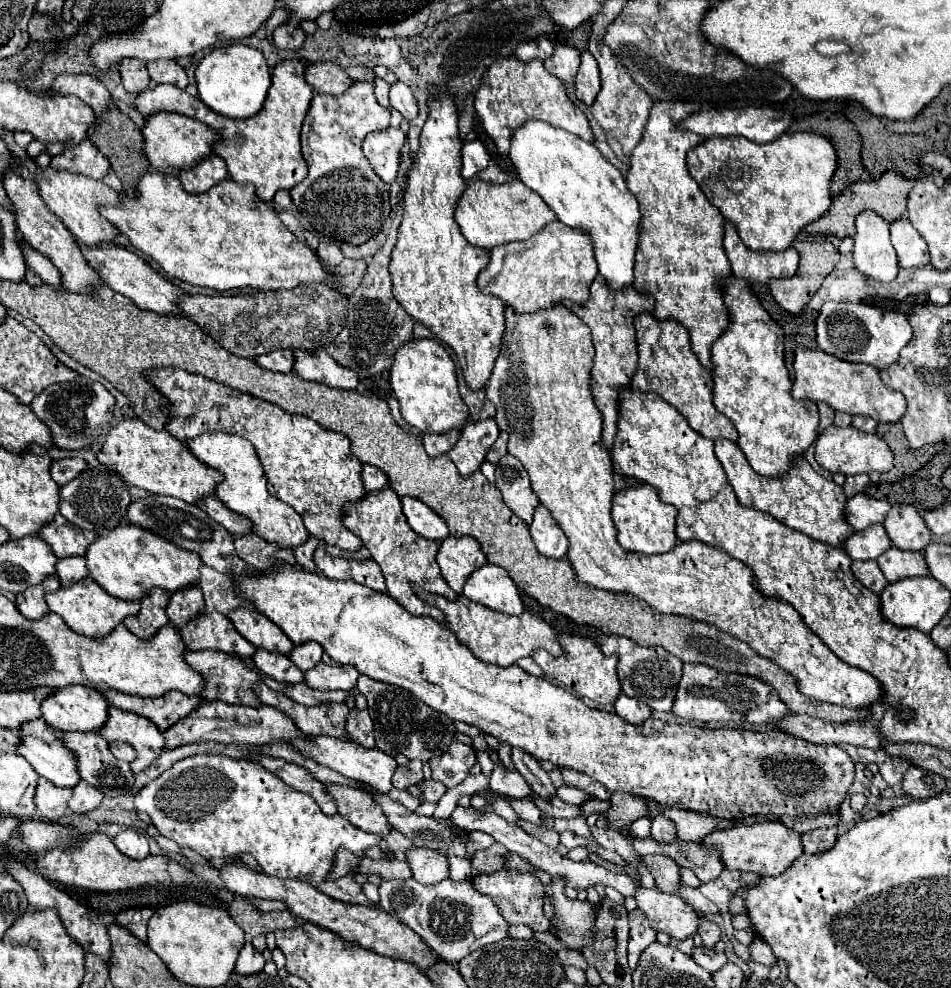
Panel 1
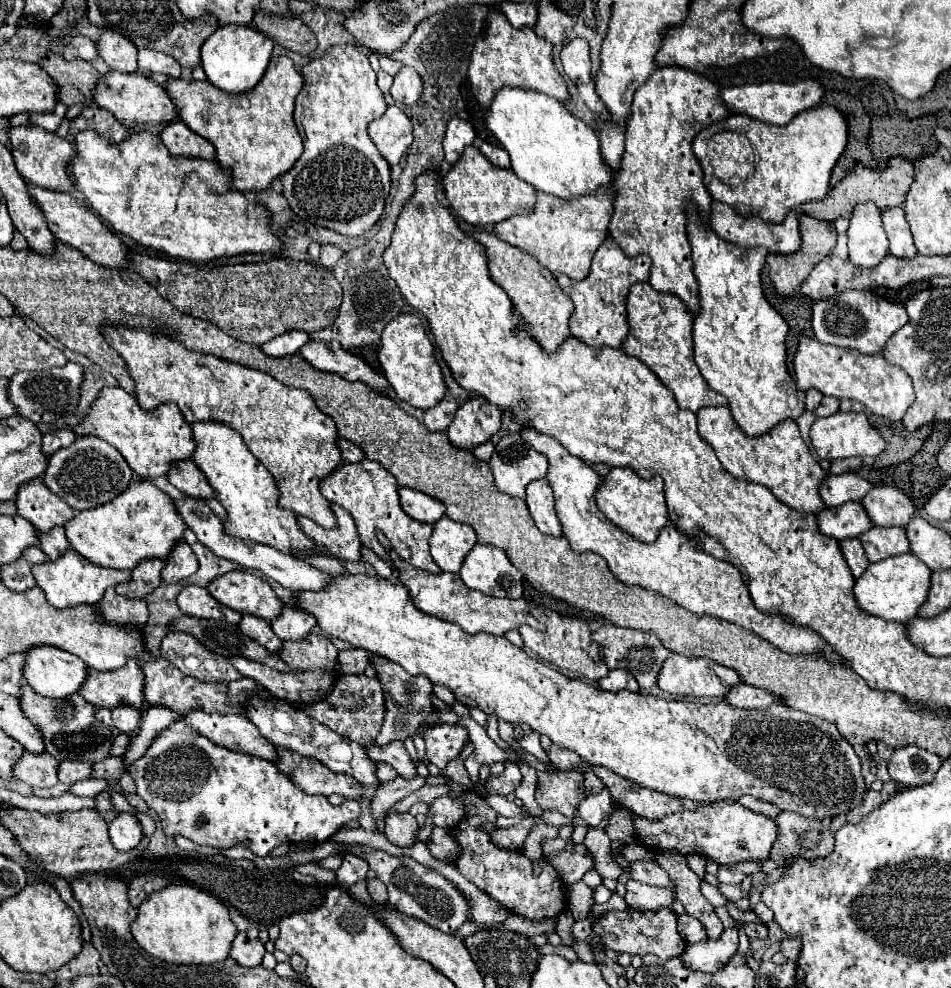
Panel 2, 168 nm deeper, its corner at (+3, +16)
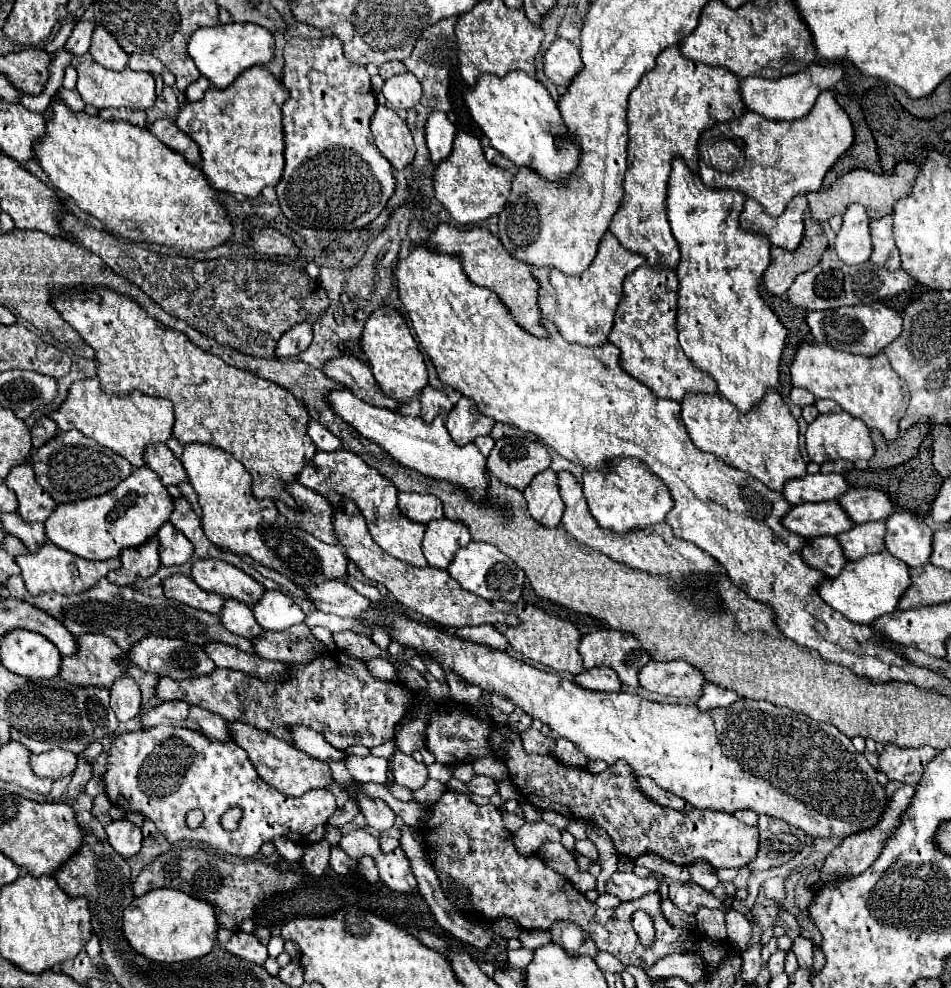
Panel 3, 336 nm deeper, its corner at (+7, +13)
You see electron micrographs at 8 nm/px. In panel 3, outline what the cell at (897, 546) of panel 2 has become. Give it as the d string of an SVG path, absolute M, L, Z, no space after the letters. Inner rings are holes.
M870 521L854 525L852 531L836 535L846 559L862 559L870 553L884 551L884 521Z

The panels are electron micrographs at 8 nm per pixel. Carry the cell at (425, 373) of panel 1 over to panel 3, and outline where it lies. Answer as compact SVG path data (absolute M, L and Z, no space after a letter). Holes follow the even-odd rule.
M384 305L378 311L374 311L364 325L364 333L362 333L360 341L362 341L362 351L368 357L374 377L376 377L380 389L388 397L402 399L402 403L408 403L428 383L428 373L426 373L424 357L418 349L418 343L412 337L404 317L394 307Z

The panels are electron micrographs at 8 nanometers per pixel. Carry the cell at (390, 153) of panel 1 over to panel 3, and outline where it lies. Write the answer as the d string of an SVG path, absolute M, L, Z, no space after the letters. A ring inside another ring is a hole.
M378 105L372 117L372 135L378 151L396 167L404 169L414 161L412 133L402 117L386 105Z

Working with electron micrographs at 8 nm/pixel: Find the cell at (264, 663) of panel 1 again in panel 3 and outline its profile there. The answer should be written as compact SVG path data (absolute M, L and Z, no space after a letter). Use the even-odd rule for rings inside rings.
M226 599L224 601L220 621L228 631L232 631L236 635L242 635L242 637L248 637L248 639L254 639L262 631L262 627L256 625L250 607L236 601L236 599Z

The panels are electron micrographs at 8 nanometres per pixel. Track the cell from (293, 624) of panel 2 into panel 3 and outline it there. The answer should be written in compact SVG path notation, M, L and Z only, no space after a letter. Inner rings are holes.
M266 589L262 599L252 607L252 613L256 623L266 631L284 631L306 617L296 601L278 589Z

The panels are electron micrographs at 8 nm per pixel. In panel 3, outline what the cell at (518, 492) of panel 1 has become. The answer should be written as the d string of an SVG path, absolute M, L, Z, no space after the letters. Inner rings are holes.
M526 437L498 439L488 455L488 469L504 485L524 491L530 481L550 467L550 455L538 441Z

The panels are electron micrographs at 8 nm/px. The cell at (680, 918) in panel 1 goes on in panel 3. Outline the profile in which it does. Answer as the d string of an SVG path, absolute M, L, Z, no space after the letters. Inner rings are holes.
M616 871L606 881L606 891L612 893L612 895L616 895L622 901L632 901L632 899L638 899L642 895L658 891L658 885L660 883L656 879L640 879L632 871L630 873Z

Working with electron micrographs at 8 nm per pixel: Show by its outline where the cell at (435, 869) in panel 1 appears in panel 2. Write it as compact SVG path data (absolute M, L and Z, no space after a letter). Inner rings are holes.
M390 814L386 818L386 838L400 846L400 848L410 848L414 846L418 840L416 840L416 834L418 834L418 822L414 820L412 814Z

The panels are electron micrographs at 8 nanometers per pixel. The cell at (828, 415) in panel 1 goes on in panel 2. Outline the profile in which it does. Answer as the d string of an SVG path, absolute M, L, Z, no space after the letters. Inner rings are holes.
M810 388L810 390L806 392L806 410L814 412L814 410L818 408L818 404L820 404L822 396L824 396L824 394L822 394L820 390L816 390L816 388Z

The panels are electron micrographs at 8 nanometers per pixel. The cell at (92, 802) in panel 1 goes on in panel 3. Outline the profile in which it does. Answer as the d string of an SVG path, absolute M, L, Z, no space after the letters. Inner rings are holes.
M52 749L46 753L30 755L30 767L34 775L38 777L50 777L50 779L62 779L76 769L76 755L72 751L64 749Z

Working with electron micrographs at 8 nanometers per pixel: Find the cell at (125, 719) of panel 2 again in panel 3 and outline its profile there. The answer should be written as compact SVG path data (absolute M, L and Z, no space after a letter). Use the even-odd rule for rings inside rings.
M128 675L118 677L110 687L110 701L118 721L134 719L140 713L140 703L142 703L142 693L138 683Z

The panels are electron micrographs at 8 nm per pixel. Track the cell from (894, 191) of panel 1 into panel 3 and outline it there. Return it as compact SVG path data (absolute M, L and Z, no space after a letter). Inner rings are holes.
M908 161L898 163L894 173L890 173L890 175L878 175L868 169L848 171L846 175L838 177L832 183L832 187L828 187L824 191L816 191L816 193L806 193L808 205L810 205L810 215L816 221L828 221L834 215L844 215L844 211L850 203L860 203L870 209L870 219L880 219L884 215L890 215L894 209L894 203L900 197L906 197L910 193L910 189L914 187L916 175L918 175L918 165L908 163Z

